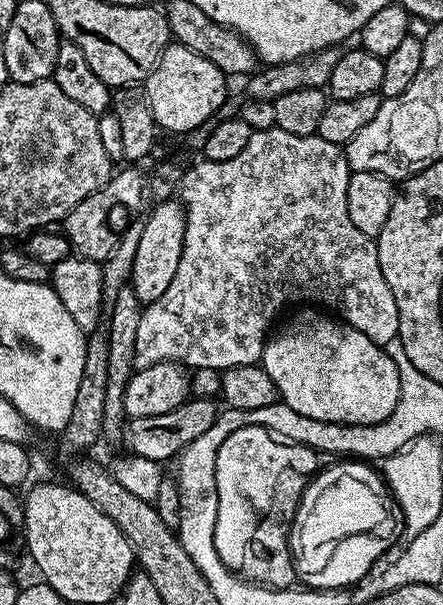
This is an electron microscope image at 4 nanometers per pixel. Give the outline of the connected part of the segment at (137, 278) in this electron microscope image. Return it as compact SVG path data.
M169 200L156 202L153 207L153 210L148 214L148 219L142 222L140 226L138 252L134 252L134 264L132 265L132 277L130 279L130 285L135 290L141 304L158 300L158 296L163 296L166 288L170 288L170 283L174 280L174 272L178 272L178 260L182 260L182 248L186 240L186 216L183 205L179 201Z

